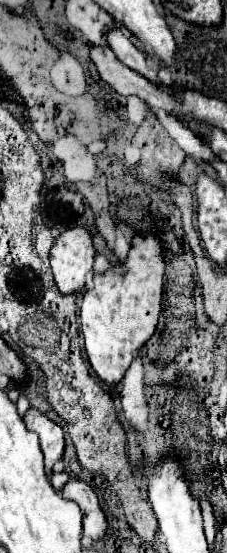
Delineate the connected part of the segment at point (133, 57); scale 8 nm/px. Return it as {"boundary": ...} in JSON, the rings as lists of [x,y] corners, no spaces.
{"boundary":[[[118,26],[110,28],[108,34],[106,34],[106,38],[108,38],[108,46],[112,48],[112,52],[116,54],[116,58],[118,58],[120,62],[124,62],[128,68],[140,72],[140,74],[146,76],[148,80],[152,80],[152,82],[156,82],[156,84],[162,84],[162,82],[156,78],[156,72],[148,70],[148,66],[146,66],[146,56],[132,44],[132,40],[130,40]]]}

